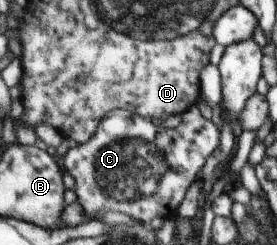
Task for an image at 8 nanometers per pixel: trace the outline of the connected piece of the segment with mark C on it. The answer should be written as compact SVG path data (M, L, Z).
M196 106L180 114L181 122L166 128L150 120L143 120L127 110L113 110L105 116L95 134L80 145L71 144L62 157L64 169L74 180L73 192L88 214L104 214L109 210L120 211L148 224L152 218L176 219L187 190L195 180L195 172L203 166L205 158L217 148L219 130L204 119Z

